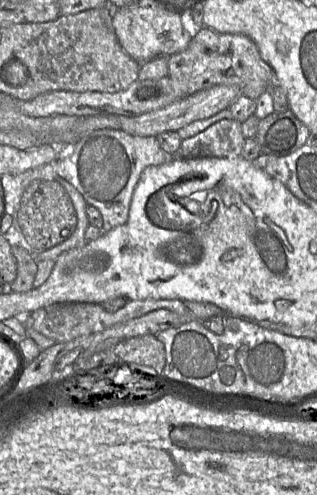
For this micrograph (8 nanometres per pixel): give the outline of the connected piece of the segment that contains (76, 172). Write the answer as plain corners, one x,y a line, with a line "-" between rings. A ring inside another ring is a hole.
115,129
95,130
71,145
56,146
56,148
59,150
58,158
51,163
51,170
70,183
83,196
87,205
95,207
100,212
103,219
103,232
127,222
133,192
144,169
162,165
170,158
162,151
155,137
134,136

